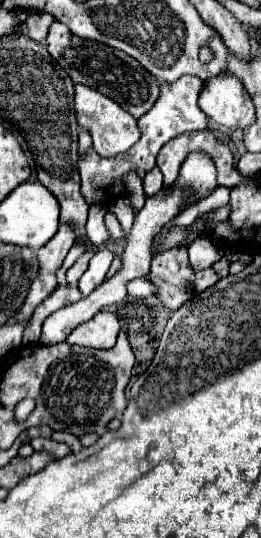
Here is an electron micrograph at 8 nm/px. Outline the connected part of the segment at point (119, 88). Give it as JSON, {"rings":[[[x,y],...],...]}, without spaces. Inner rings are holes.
{"rings":[[[58,21],[50,25],[50,33],[46,37],[46,49],[52,59],[72,77],[74,83],[88,85],[106,97],[114,99],[122,109],[126,109],[132,117],[140,119],[144,113],[152,109],[152,105],[160,97],[160,83],[154,75],[150,75],[134,57],[112,49],[104,43],[82,39],[70,33],[70,29]]]}

